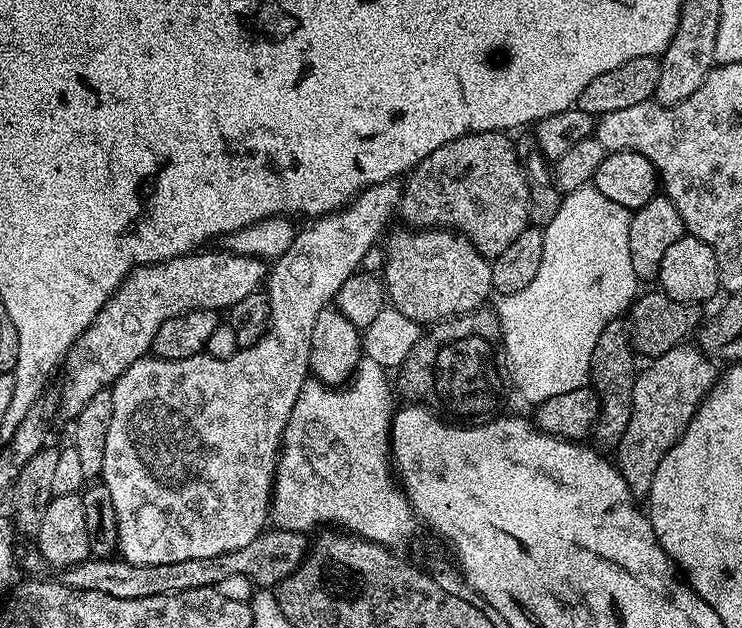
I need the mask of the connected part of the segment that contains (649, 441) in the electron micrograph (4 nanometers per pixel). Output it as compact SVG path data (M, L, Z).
M691 343L675 344L666 354L655 357L649 368L639 369L636 381L634 382L634 398L630 410L630 422L626 422L626 430L620 439L620 445L614 449L614 463L620 471L622 478L633 497L647 497L650 486L654 482L654 474L658 474L658 462L666 458L666 454L682 438L686 426L694 418L694 414L700 409L708 391L716 385L718 379L718 368L709 357L700 351L699 347Z

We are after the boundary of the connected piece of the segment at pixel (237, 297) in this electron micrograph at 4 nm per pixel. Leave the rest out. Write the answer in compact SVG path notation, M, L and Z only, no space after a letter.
M208 250L164 260L161 264L142 264L133 268L120 283L92 325L79 336L67 354L68 393L60 408L68 418L75 418L98 390L115 384L135 360L151 353L154 334L158 334L162 322L183 312L210 310L219 313L230 309L265 283L265 261L227 250L204 251Z

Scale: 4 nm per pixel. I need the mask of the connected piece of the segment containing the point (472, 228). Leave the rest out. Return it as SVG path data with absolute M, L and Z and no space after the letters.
M468 132L462 138L438 146L426 159L420 161L403 185L398 205L398 216L405 225L416 230L447 228L455 230L471 242L485 258L495 258L529 227L528 177L522 167L521 157L516 157L511 135L503 132Z

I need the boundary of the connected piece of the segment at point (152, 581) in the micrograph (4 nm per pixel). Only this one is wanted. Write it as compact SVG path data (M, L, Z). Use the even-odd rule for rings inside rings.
M272 526L256 536L254 542L246 542L242 550L218 554L214 558L186 558L186 562L165 564L129 564L123 558L89 558L75 564L73 568L63 569L62 583L78 590L98 590L114 598L146 598L182 590L210 588L218 586L222 578L246 574L253 585L272 590L302 563L309 547L310 540L305 533Z

